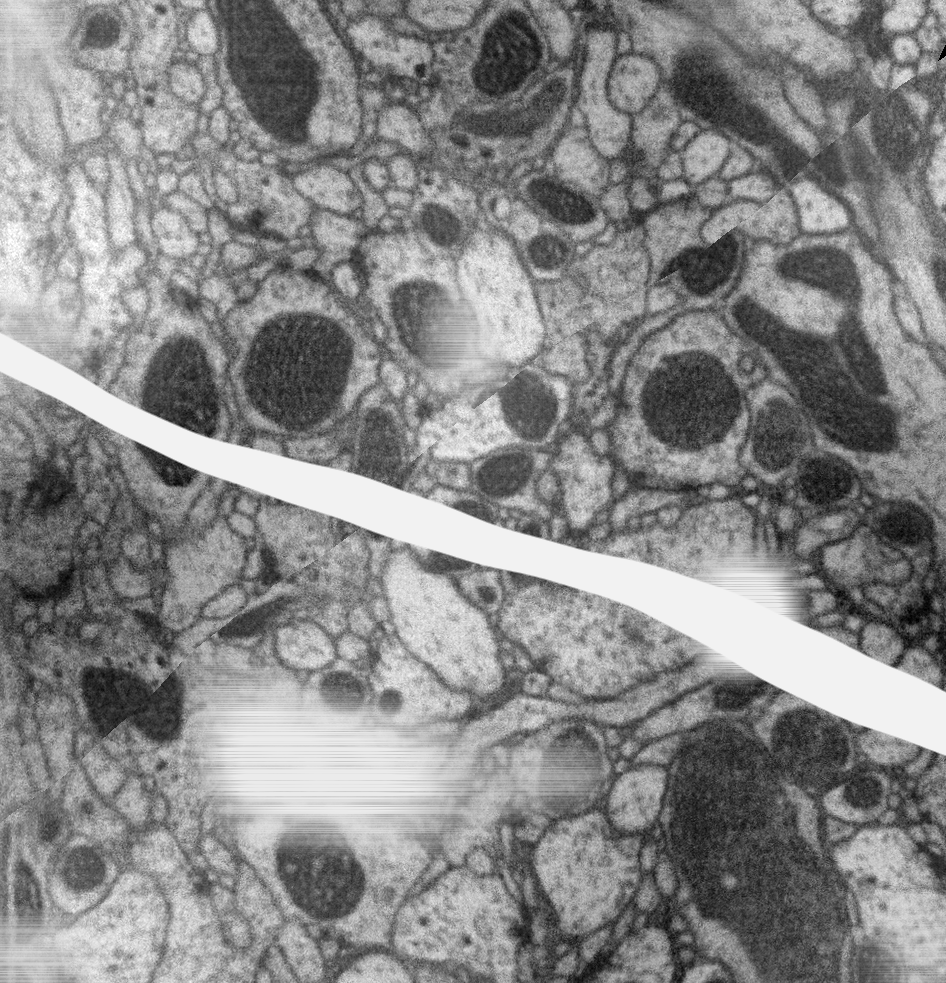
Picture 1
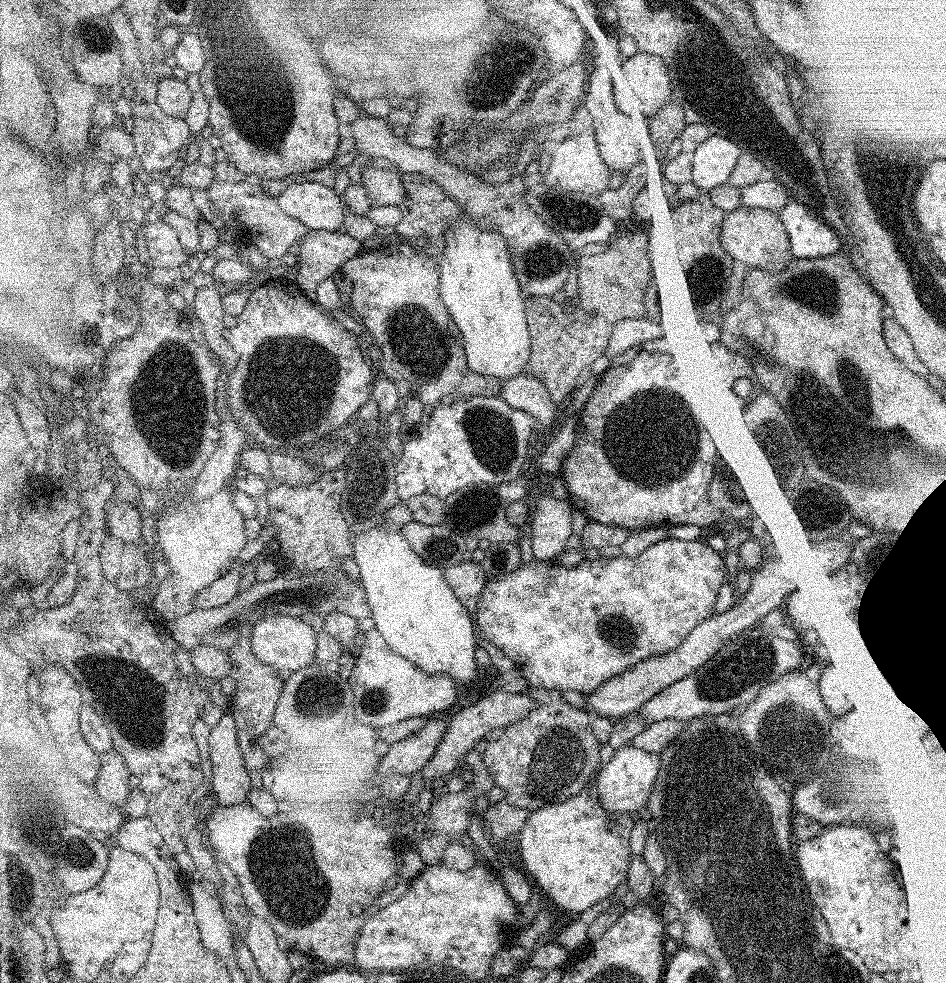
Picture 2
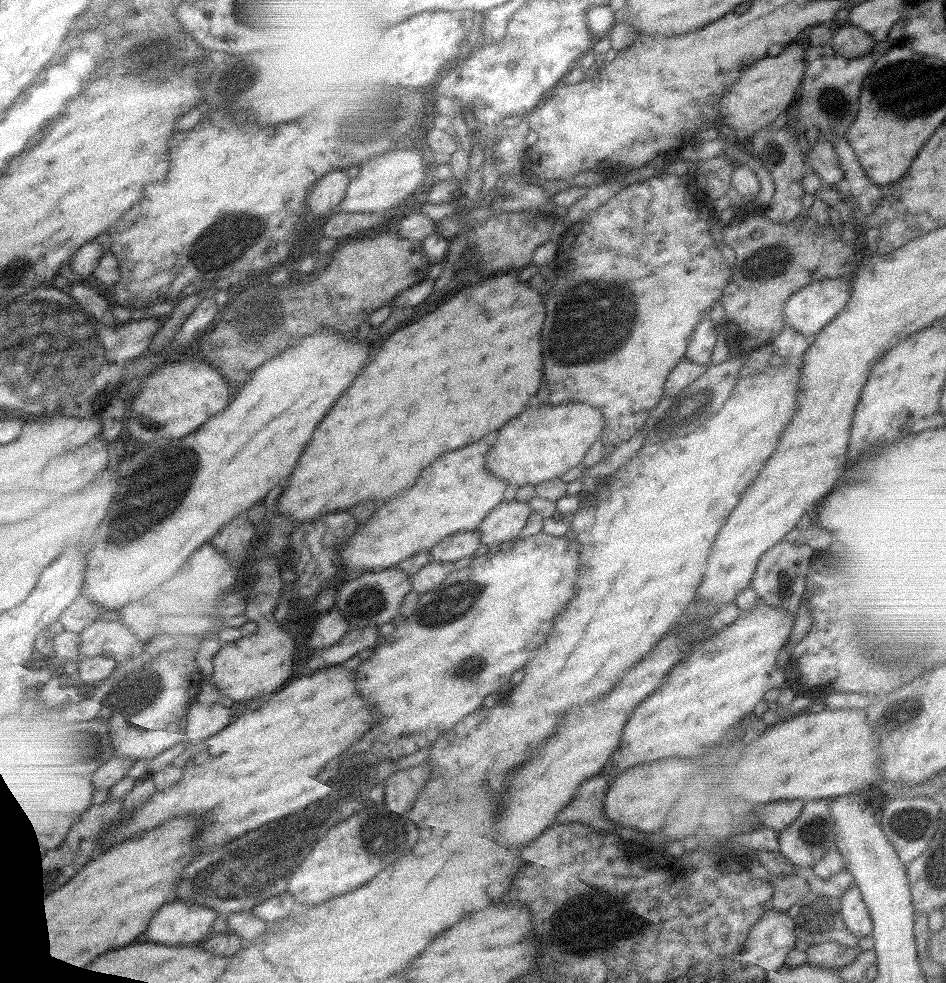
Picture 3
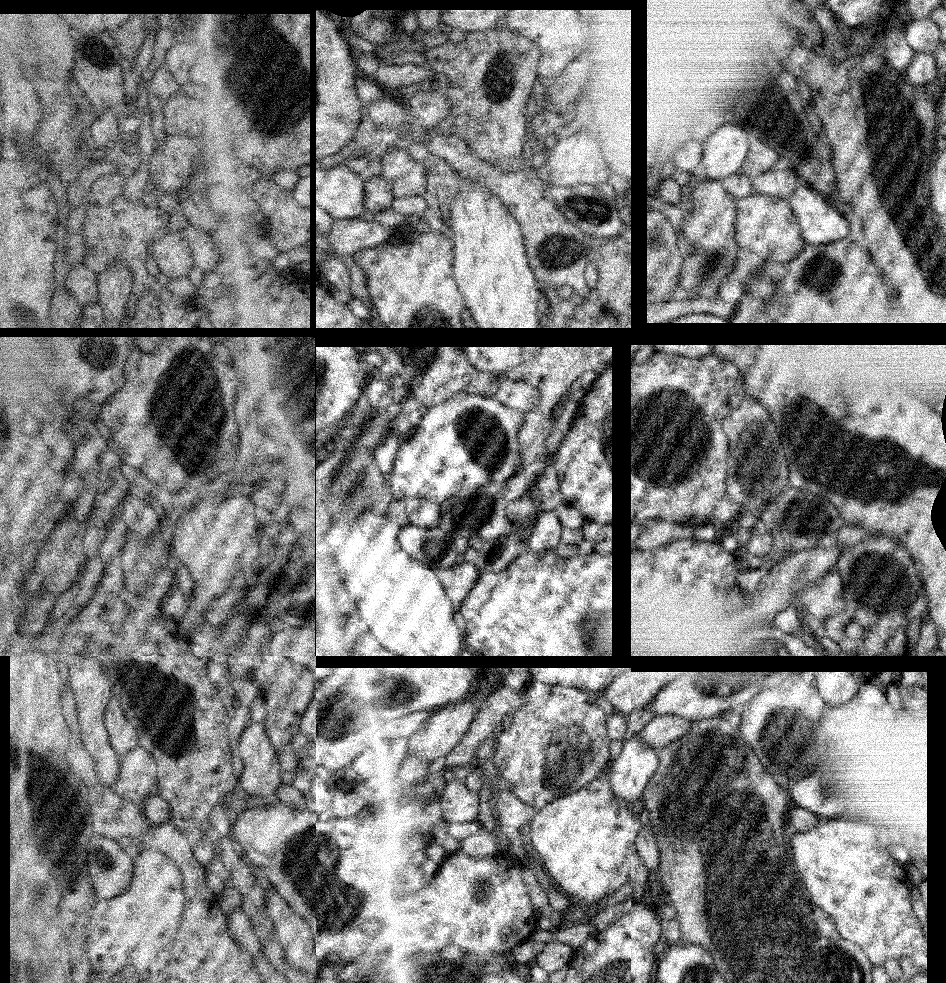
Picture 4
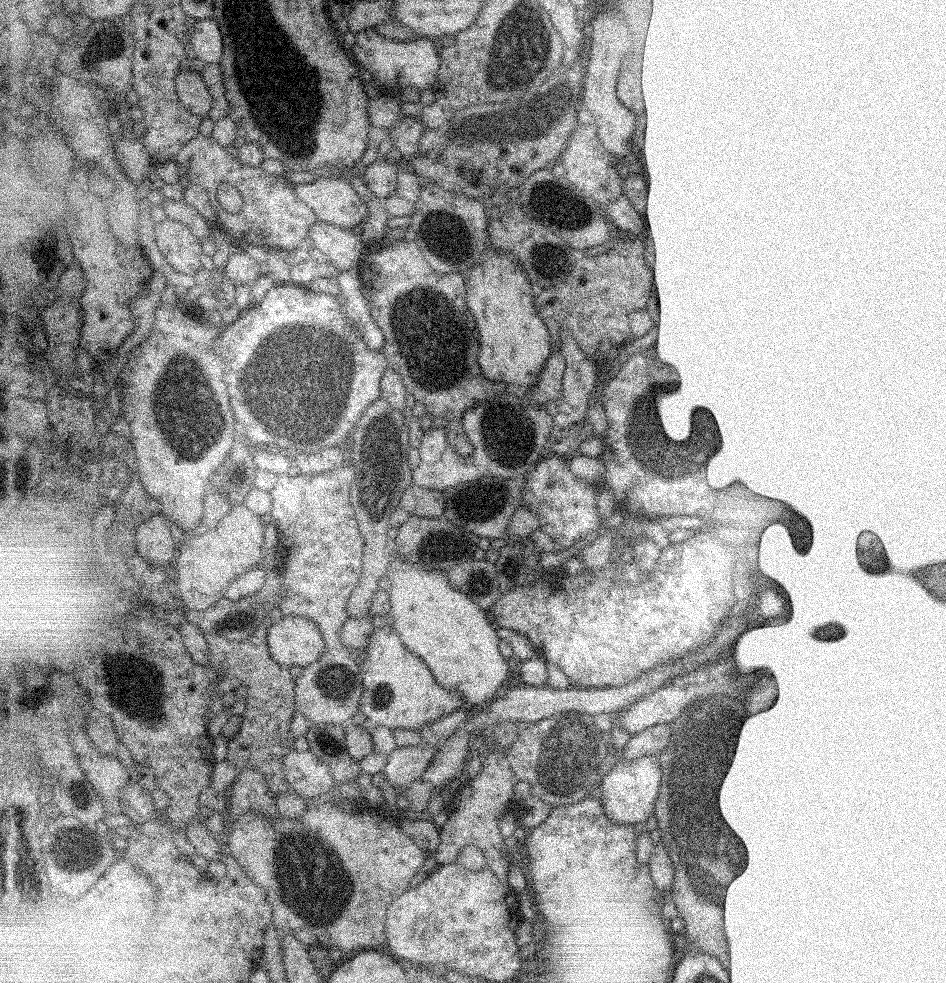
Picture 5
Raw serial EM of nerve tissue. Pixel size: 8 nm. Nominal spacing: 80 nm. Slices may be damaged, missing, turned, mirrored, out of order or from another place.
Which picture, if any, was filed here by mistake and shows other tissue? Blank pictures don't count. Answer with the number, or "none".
3

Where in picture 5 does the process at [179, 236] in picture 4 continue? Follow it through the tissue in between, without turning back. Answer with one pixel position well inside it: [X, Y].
[179, 246]

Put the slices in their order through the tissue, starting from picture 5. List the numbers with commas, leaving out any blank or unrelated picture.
5, 1, 2, 4

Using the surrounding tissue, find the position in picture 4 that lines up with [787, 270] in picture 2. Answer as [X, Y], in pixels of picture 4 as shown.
[793, 258]

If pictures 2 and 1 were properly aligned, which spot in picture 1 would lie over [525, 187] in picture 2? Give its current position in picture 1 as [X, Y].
[530, 179]

